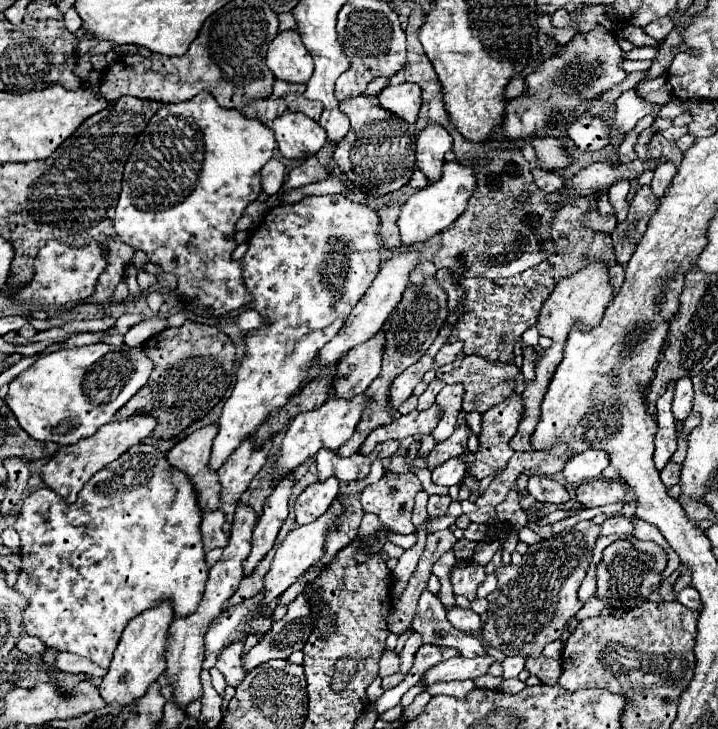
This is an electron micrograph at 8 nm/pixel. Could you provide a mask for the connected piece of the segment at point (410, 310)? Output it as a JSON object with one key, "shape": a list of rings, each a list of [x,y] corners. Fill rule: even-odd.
{"shape":[[[427,276],[423,280],[423,284],[409,284],[403,292],[403,300],[399,302],[399,306],[391,312],[389,316],[389,326],[385,330],[385,336],[387,336],[387,342],[383,346],[383,366],[381,366],[381,374],[377,380],[373,380],[367,388],[367,396],[370,396],[373,401],[377,401],[377,404],[372,404],[366,408],[359,420],[359,428],[355,428],[355,436],[351,436],[351,440],[347,444],[343,444],[337,454],[339,456],[351,456],[355,452],[359,452],[363,440],[379,426],[383,424],[389,424],[394,419],[391,414],[386,410],[386,405],[389,397],[389,388],[393,384],[393,380],[399,376],[399,372],[403,372],[405,368],[409,368],[411,364],[415,364],[423,352],[427,352],[427,348],[433,344],[435,336],[439,334],[439,328],[445,324],[447,320],[447,314],[449,314],[449,308],[447,308],[447,294],[443,292],[443,288],[437,284],[437,278],[433,276]]]}

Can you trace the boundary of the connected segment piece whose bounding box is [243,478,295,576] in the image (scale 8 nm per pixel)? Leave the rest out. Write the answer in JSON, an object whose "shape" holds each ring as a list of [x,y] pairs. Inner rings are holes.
{"shape":[[[283,478],[279,480],[283,484],[277,484],[271,492],[271,496],[265,502],[265,510],[263,516],[259,518],[255,530],[253,530],[253,548],[249,558],[245,560],[243,568],[245,568],[245,576],[251,576],[253,570],[257,568],[257,564],[267,556],[267,552],[273,548],[277,532],[281,528],[281,524],[287,518],[287,510],[289,510],[289,494],[291,494],[291,486],[295,484],[293,478]]]}

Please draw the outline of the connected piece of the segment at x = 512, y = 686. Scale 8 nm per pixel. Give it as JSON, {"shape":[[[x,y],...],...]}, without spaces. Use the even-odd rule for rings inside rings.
{"shape":[[[509,678],[509,680],[503,680],[501,682],[501,690],[505,692],[505,694],[517,694],[517,692],[521,692],[525,688],[525,682],[521,682],[519,678]]]}

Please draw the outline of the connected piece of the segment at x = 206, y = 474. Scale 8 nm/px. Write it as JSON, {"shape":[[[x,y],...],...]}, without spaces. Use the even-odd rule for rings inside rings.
{"shape":[[[205,426],[187,436],[185,440],[177,442],[175,448],[167,454],[167,462],[191,478],[191,484],[199,496],[201,514],[219,508],[221,484],[217,472],[211,472],[207,466],[215,436],[217,436],[217,426]]]}

